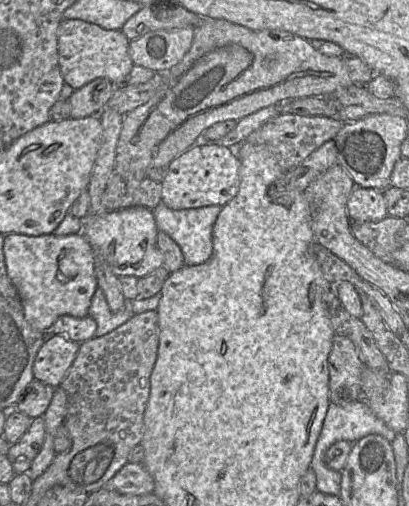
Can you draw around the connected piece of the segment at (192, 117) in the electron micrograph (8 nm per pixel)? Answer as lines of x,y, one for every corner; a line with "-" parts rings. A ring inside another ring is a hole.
205,18
204,23
200,27
195,28
192,45
183,59
168,71
156,74
166,74
166,76
155,95
144,105
141,105
124,115
115,158
115,171
120,174
135,173
136,171
145,170
150,167
167,168
173,159
196,144
201,137
203,137
203,132
205,130
217,123
227,120
239,121
263,108
277,105
287,99
328,96
340,88
353,84
340,57
328,56
320,53
310,44
310,42
296,34
281,30
255,31
227,20
211,18

